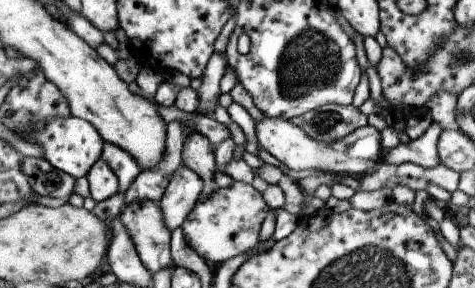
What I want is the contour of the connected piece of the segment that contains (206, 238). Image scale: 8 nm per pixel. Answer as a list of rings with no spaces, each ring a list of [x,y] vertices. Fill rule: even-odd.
[[[233,180],[229,187],[217,188],[213,192],[215,194],[211,194],[211,198],[203,202],[197,200],[193,210],[181,224],[183,238],[198,256],[216,267],[239,254],[266,252],[273,246],[273,240],[267,243],[259,238],[261,226],[267,214],[273,210],[269,209],[263,196],[251,184]]]

